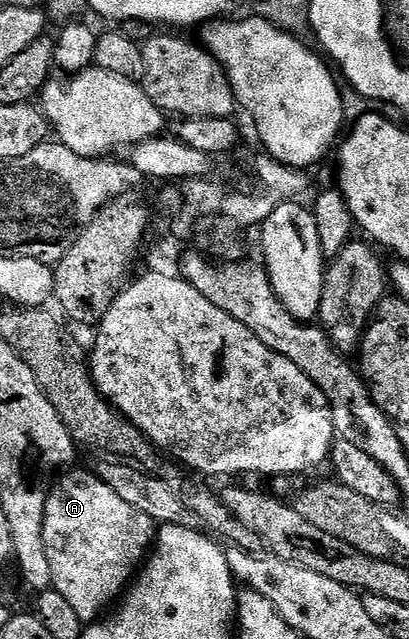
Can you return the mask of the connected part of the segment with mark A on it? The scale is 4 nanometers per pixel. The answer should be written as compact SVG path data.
M76 469L69 471L74 473L66 472L62 481L54 480L49 489L45 504L45 546L51 563L52 588L63 595L71 607L75 607L75 615L79 615L82 623L93 623L106 612L104 609L113 600L116 602L126 592L127 586L134 580L154 544L155 522L143 515L143 511L135 511L131 503L123 503L123 499L119 499L107 483L97 480L96 472L84 473Z

